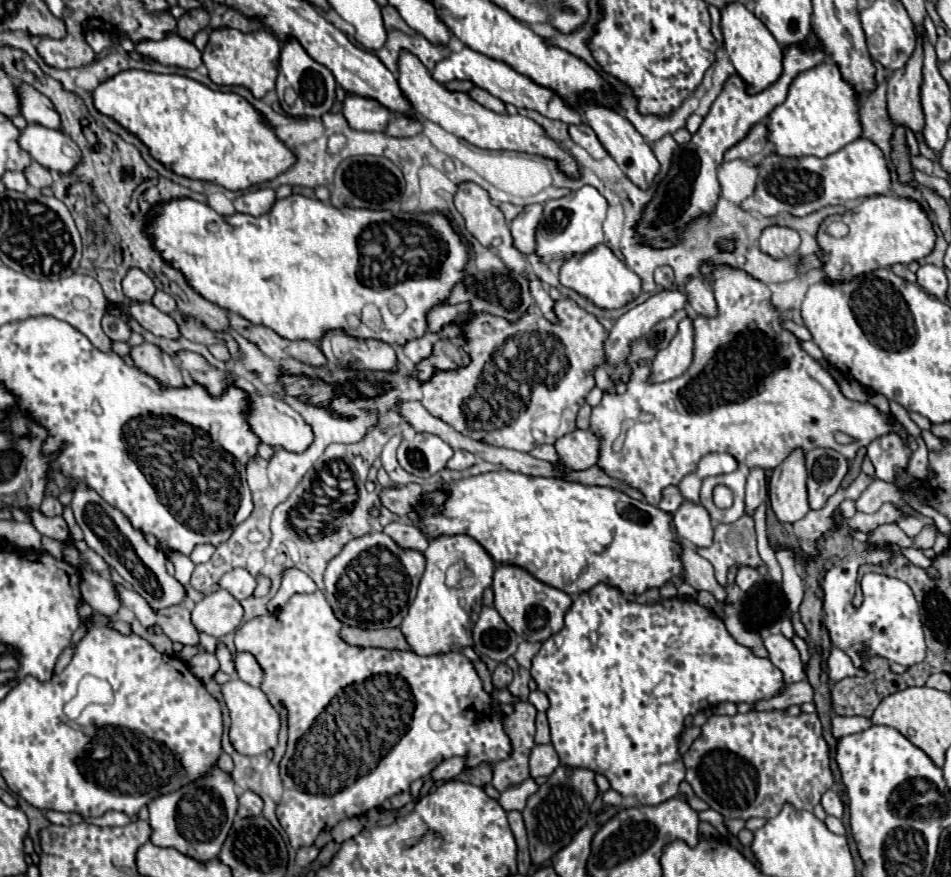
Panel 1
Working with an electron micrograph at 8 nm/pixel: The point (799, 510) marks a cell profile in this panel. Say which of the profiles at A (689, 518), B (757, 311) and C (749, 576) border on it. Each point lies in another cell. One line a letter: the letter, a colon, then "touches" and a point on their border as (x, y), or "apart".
A: apart
B: touches (787, 455)
C: apart

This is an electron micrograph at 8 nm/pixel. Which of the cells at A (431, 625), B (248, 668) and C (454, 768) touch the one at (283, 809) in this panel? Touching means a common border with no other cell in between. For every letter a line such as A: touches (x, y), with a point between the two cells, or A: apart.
A: touches (431, 654)
B: touches (256, 661)
C: touches (447, 759)

